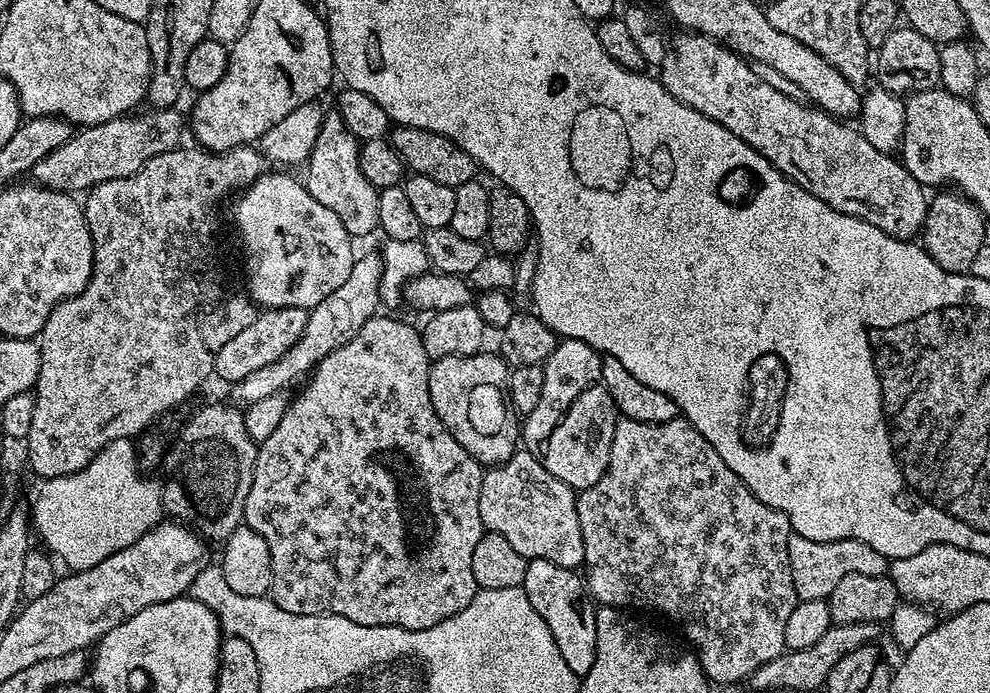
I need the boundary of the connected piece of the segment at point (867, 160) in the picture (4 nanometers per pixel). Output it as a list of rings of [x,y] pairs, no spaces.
[[[687,30],[681,36],[671,37],[670,55],[662,65],[664,88],[686,106],[698,110],[706,118],[726,126],[730,134],[738,134],[742,142],[749,144],[762,158],[766,158],[788,180],[793,180],[802,190],[822,198],[826,206],[834,206],[842,214],[862,218],[870,226],[878,226],[886,234],[899,240],[912,240],[921,235],[924,219],[928,213],[929,197],[924,196],[925,185],[919,184],[905,170],[903,163],[895,155],[874,150],[870,142],[851,123],[830,116],[811,103],[788,97],[769,83],[762,82],[750,70],[749,61],[737,55],[731,48],[708,36]]]

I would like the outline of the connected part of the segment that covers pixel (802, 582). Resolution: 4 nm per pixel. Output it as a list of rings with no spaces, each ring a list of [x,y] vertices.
[[[798,535],[788,539],[790,574],[794,578],[794,590],[800,600],[827,600],[829,594],[846,578],[846,574],[870,574],[883,576],[887,573],[889,560],[878,550],[857,540],[835,540],[834,542],[810,542],[810,538]]]

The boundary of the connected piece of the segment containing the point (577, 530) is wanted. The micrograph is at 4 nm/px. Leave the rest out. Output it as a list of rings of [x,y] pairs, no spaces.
[[[517,450],[504,464],[489,467],[482,478],[478,510],[485,529],[502,534],[524,559],[554,562],[554,566],[579,569],[584,563],[582,526],[578,526],[577,493],[554,478],[533,452]]]

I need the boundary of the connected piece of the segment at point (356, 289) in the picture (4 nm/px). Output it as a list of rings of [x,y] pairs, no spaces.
[[[379,251],[364,252],[361,256],[359,253],[352,261],[352,269],[346,282],[342,282],[338,290],[330,290],[330,294],[326,294],[326,298],[322,298],[318,306],[310,309],[306,326],[298,342],[294,342],[294,346],[286,350],[282,358],[256,368],[254,374],[246,374],[246,378],[237,380],[231,385],[231,403],[236,406],[247,406],[270,394],[278,394],[291,389],[290,386],[295,380],[302,379],[304,375],[305,379],[317,364],[323,364],[330,353],[346,346],[346,342],[350,342],[350,338],[354,338],[354,334],[358,334],[358,330],[366,326],[368,319],[377,315],[379,308],[376,307],[381,307],[380,283],[383,269],[384,264],[380,261]]]

